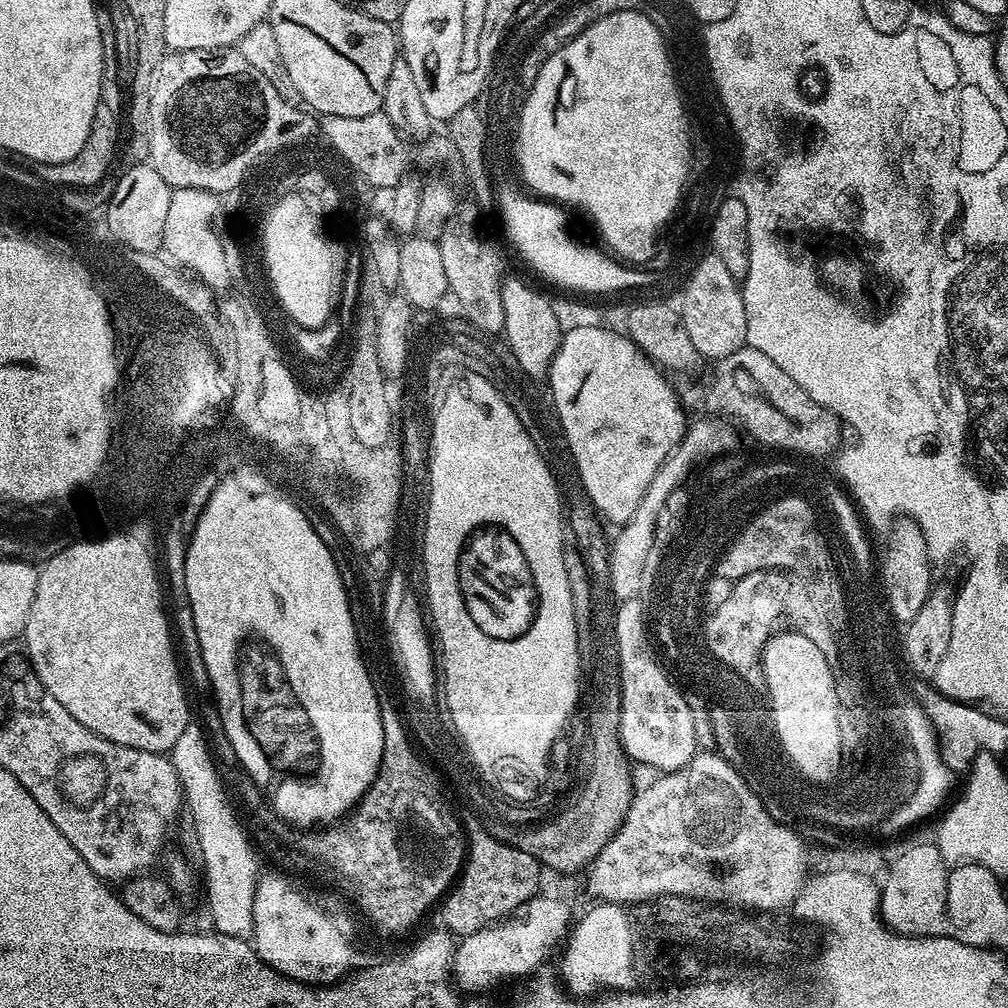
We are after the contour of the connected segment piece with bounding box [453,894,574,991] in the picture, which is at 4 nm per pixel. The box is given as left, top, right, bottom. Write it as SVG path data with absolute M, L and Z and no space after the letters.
M534 895L511 907L459 941L453 955L453 977L463 991L478 990L498 978L530 971L545 956L548 946L567 933L574 918L571 902L560 896L544 895Z

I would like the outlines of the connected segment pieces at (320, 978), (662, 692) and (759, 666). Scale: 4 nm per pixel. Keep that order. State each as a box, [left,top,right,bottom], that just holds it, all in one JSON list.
[[250,870,361,986],[615,600,698,772],[704,586,780,692]]

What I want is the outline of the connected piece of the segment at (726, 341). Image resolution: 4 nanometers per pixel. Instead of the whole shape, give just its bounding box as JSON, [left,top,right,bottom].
[687,260,748,362]

